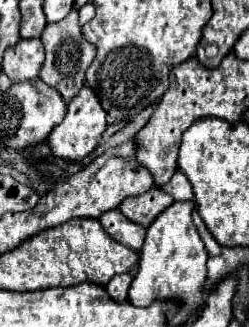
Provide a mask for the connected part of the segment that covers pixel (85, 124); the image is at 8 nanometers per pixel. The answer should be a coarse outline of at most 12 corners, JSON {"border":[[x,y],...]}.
{"border":[[89,87],[67,103],[47,139],[51,155],[79,163],[107,127]]}

